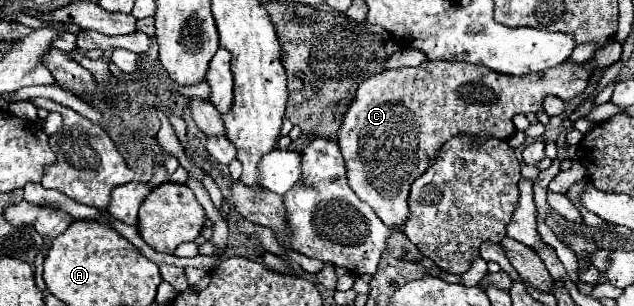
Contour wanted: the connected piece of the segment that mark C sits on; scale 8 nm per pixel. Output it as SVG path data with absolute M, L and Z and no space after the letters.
M428 60L416 68L374 74L360 84L338 130L338 146L348 168L348 184L360 200L374 208L390 230L404 230L402 226L410 218L408 194L412 182L428 170L436 152L452 136L482 134L508 140L514 134L514 114L540 112L546 96L558 96L564 102L580 96L592 72L592 62L564 62L546 72L510 76L476 64Z

